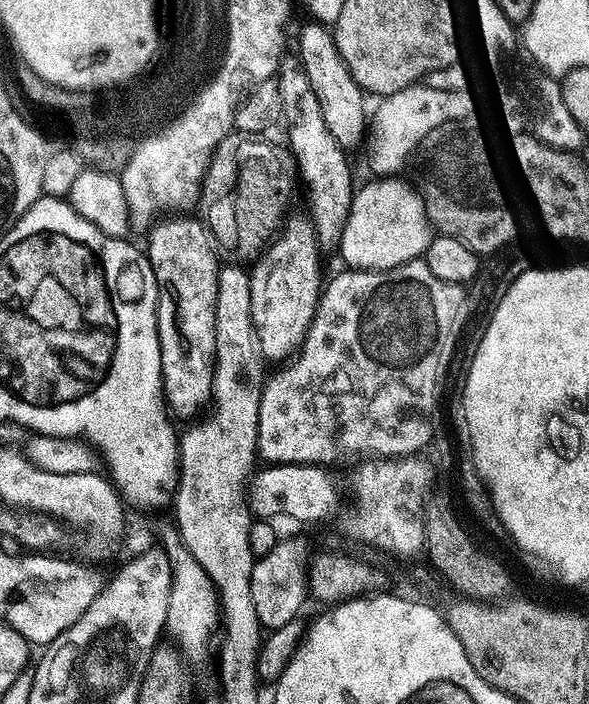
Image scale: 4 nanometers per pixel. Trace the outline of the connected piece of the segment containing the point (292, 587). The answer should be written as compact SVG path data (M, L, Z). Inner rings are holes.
M300 540L277 543L270 554L259 557L253 563L250 574L250 598L254 602L254 614L258 614L261 629L275 630L293 623L306 601L306 569L310 563L308 548Z

